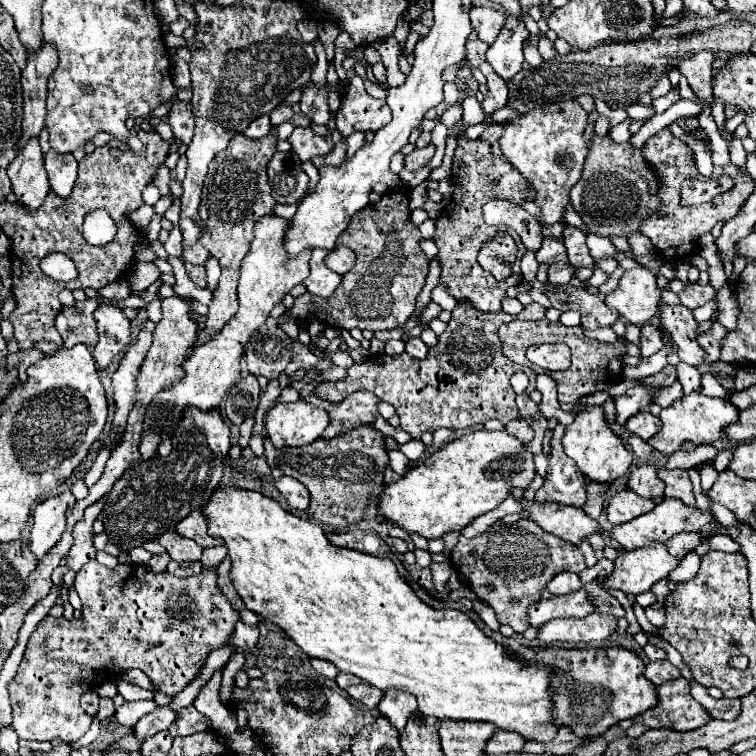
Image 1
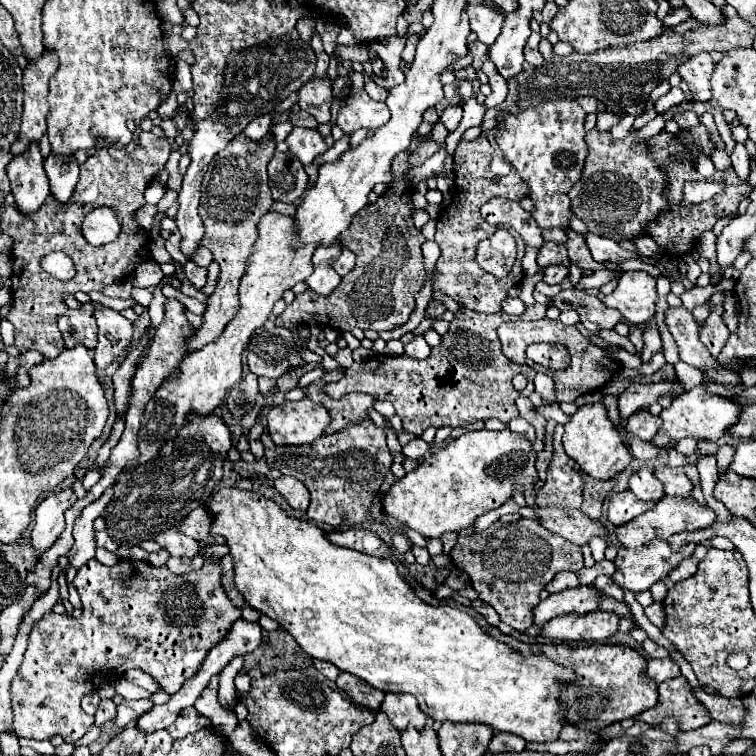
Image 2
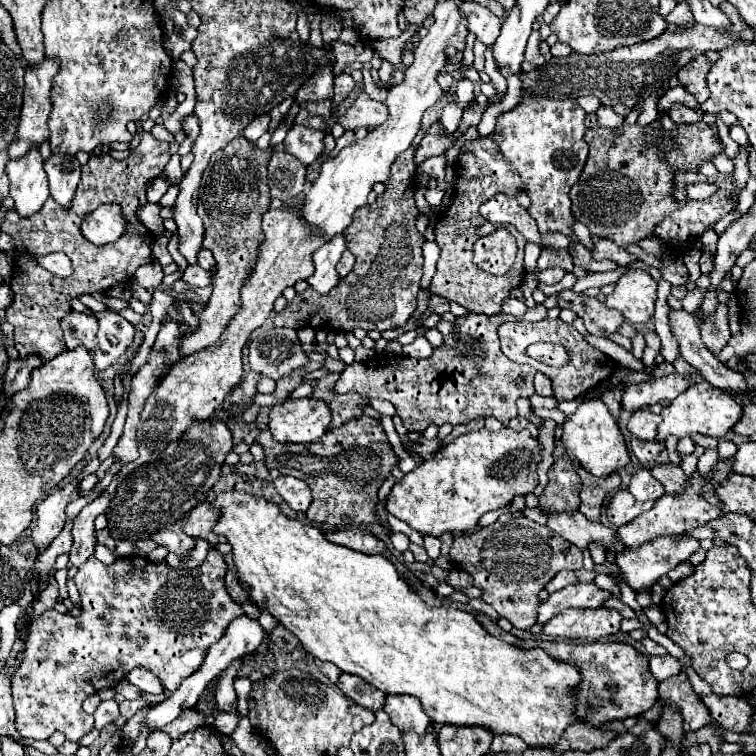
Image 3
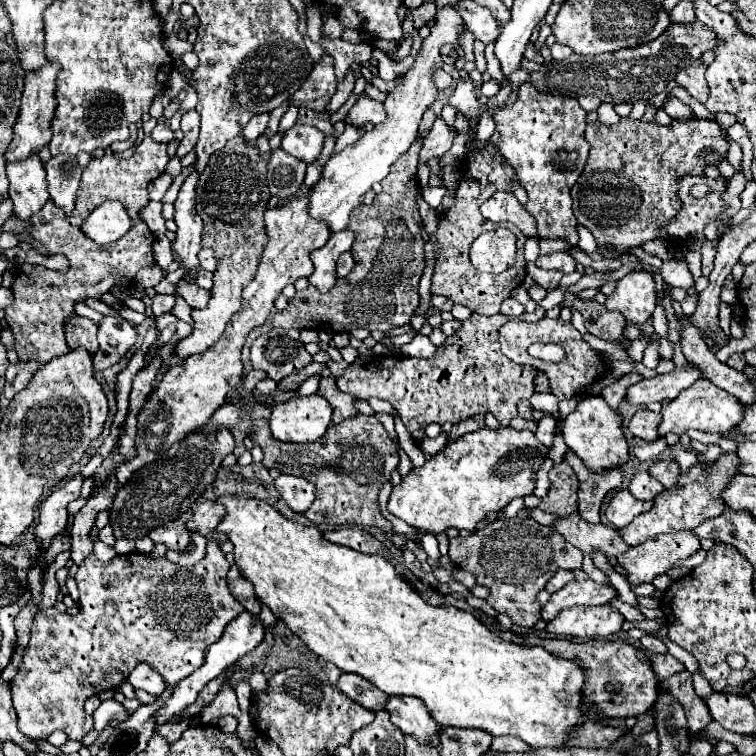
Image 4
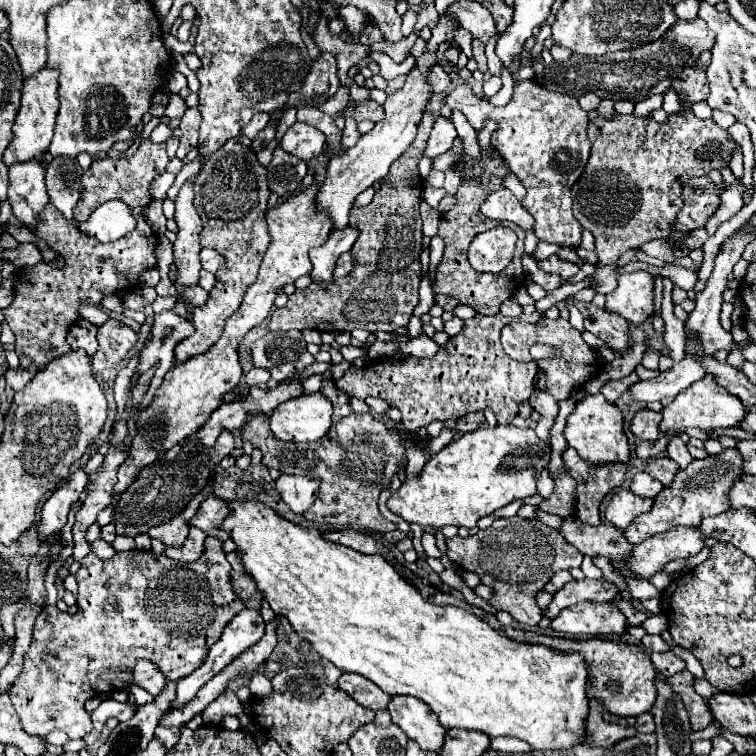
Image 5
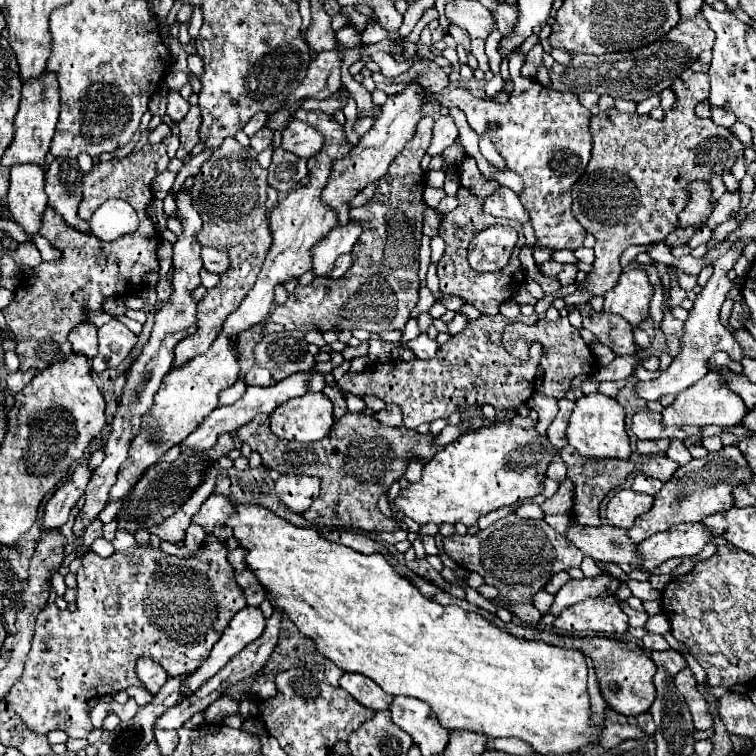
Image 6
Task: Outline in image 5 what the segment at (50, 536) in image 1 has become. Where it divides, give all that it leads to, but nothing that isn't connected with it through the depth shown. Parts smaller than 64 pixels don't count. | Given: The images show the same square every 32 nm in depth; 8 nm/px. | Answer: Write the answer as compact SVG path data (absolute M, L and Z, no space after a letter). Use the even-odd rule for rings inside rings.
M78 468L72 478L68 482L64 482L48 500L46 504L42 506L42 518L38 524L38 532L40 532L40 538L44 536L50 536L54 532L60 532L62 526L66 524L68 520L68 512L70 512L70 506L74 502L78 502L84 486L88 484L88 474Z

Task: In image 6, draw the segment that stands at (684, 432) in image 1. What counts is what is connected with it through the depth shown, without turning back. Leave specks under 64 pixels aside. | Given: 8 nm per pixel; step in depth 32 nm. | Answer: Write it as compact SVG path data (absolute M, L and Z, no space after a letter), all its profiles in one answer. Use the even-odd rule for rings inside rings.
M710 370L702 380L698 380L696 384L692 384L692 388L686 388L684 392L680 392L680 396L676 396L674 404L666 406L662 416L664 416L664 426L706 426L706 424L716 424L716 426L736 426L742 422L742 418L748 414L748 408L744 406L744 402L740 400L740 396L736 396L736 392L732 392L728 388L728 384L724 384L724 376L720 376L718 372Z

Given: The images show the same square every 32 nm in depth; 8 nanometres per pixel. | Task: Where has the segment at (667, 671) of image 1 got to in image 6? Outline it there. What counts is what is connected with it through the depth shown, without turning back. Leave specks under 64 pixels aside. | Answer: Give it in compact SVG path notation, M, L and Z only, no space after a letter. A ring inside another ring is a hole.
M664 650L664 652L652 652L650 658L656 662L656 664L662 664L666 666L666 670L670 674L678 674L684 666L686 666L686 658L676 652L676 650Z

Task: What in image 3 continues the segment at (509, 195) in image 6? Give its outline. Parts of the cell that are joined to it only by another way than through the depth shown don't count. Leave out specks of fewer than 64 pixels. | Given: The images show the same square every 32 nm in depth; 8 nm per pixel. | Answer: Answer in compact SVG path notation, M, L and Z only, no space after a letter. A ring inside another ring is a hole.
M496 194L492 200L480 206L480 214L492 224L512 224L516 230L530 242L540 244L540 232L536 228L536 220L518 204L516 198L506 194Z

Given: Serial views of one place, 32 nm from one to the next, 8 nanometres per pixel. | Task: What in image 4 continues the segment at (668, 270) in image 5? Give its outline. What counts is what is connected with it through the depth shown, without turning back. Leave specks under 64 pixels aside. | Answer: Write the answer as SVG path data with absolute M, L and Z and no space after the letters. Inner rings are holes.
M680 260L665 261L657 270L663 280L674 287L681 287L688 290L694 285L694 279L687 265Z

